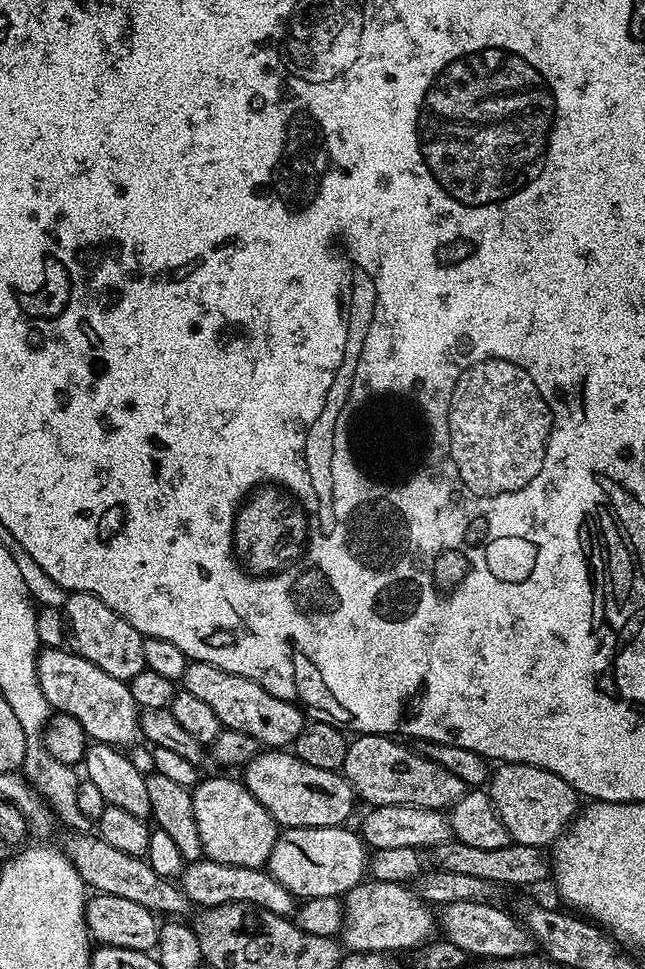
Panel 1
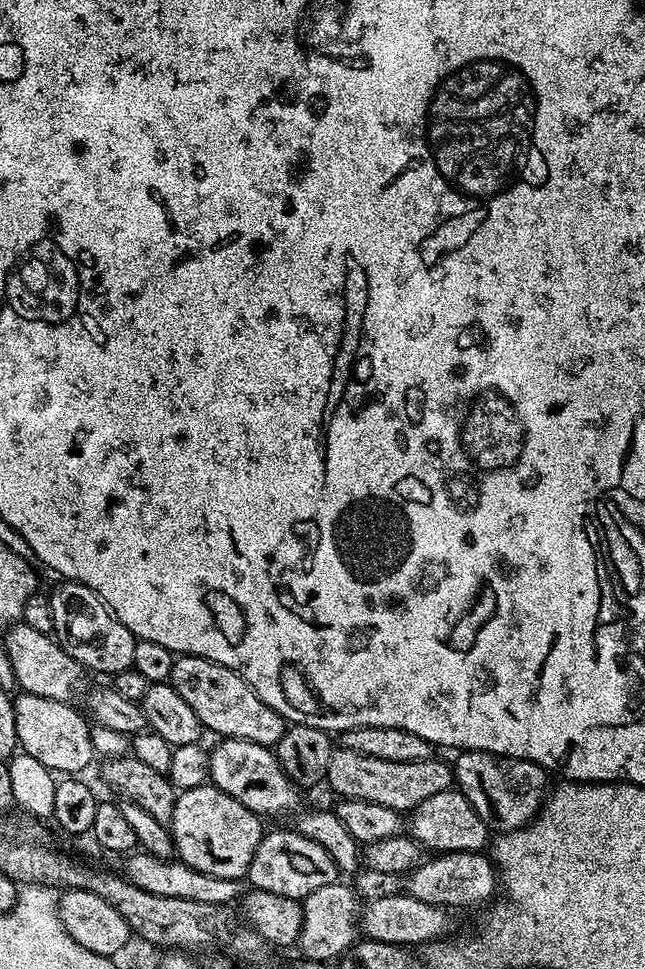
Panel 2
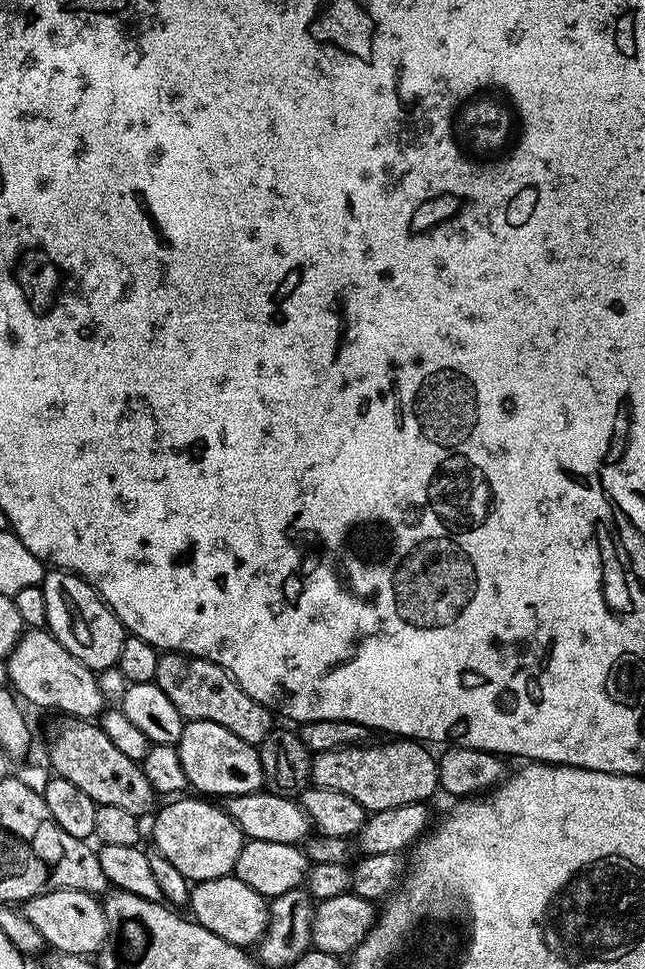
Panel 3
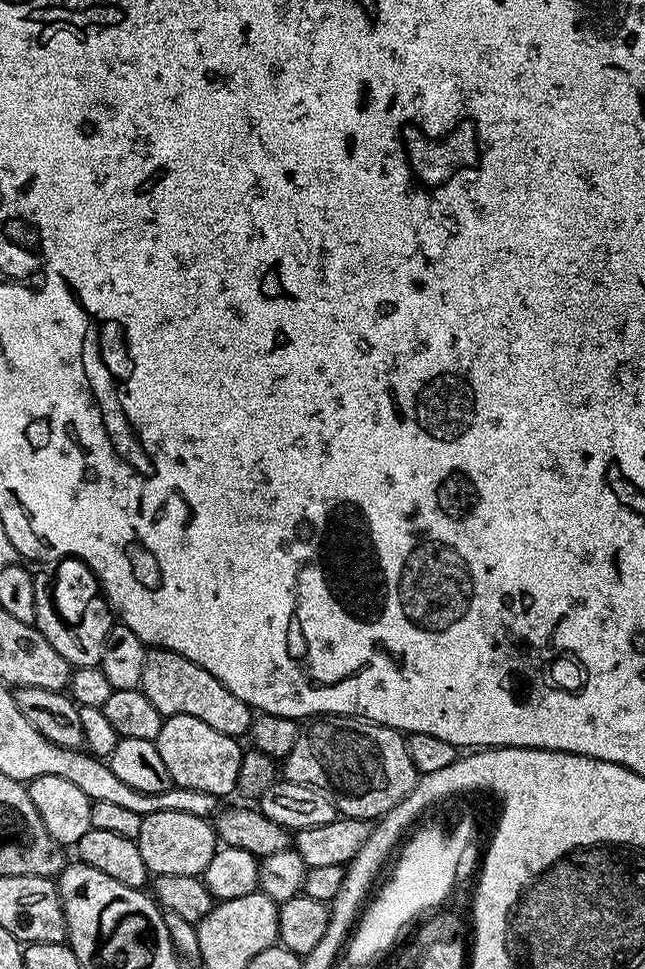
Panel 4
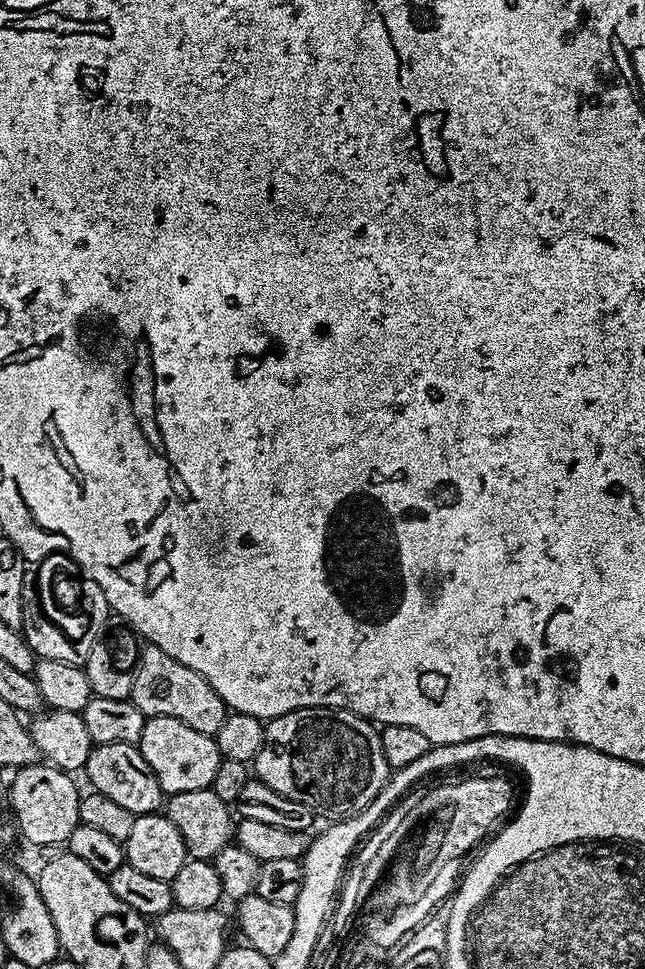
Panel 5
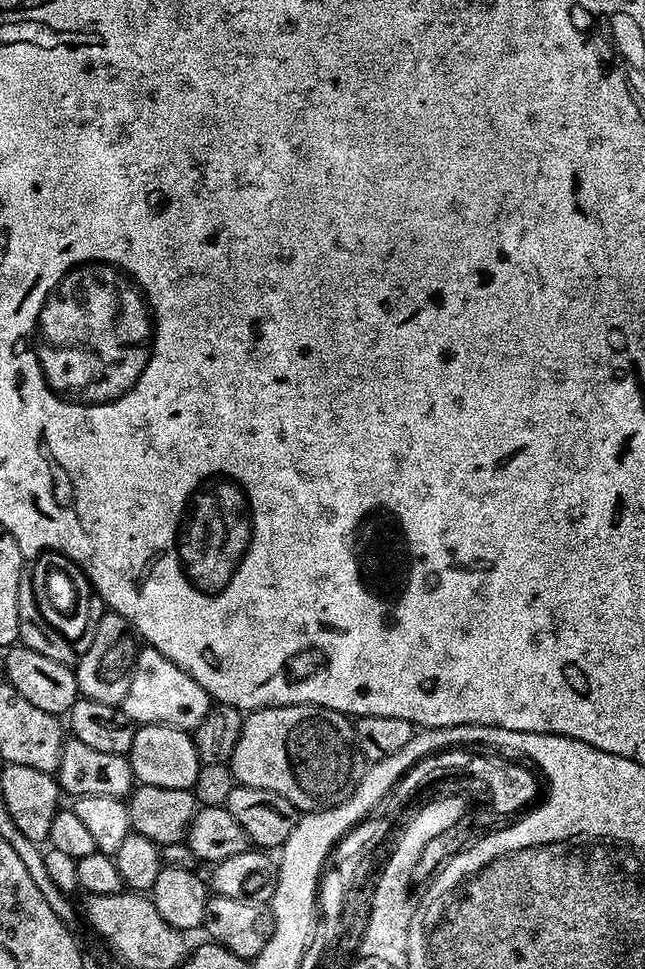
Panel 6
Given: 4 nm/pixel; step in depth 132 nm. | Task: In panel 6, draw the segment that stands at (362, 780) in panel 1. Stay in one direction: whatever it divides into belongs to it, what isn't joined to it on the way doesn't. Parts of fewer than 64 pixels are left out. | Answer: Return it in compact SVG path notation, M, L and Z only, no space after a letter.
M291 704L277 708L258 708L244 716L244 725L238 734L238 746L234 746L230 767L237 784L282 794L286 802L307 814L321 812L323 808L335 808L348 799L350 789L356 788L364 777L366 761L356 745L353 721L344 713L317 704Z

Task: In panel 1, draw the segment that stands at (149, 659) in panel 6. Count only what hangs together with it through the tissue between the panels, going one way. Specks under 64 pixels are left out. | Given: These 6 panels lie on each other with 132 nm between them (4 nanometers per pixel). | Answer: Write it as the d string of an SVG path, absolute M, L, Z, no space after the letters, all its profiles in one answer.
M189 663L182 686L185 691L194 694L194 698L199 698L210 706L210 710L218 714L223 727L250 734L250 738L268 750L284 750L295 745L298 734L302 734L306 723L305 709L299 703L278 698L258 682L250 682L250 678L230 674L210 663Z

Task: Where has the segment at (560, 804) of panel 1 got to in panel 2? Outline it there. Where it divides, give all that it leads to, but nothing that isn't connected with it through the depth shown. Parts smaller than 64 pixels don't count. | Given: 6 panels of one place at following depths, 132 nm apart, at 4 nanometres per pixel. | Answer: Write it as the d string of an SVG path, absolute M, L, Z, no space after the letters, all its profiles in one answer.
M464 750L454 763L455 787L468 799L470 806L497 833L525 828L543 806L550 791L549 773L529 760L513 756L493 756L490 752Z

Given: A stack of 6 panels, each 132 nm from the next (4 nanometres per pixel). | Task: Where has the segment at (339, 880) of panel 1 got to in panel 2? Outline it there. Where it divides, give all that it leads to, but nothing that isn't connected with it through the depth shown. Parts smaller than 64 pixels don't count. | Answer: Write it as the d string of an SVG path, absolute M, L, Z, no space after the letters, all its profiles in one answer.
M294 830L265 831L258 842L258 850L254 850L246 880L252 888L270 890L270 894L282 894L286 898L303 901L305 896L314 894L314 890L337 883L338 869L330 854L326 854L318 842L310 842L310 838Z

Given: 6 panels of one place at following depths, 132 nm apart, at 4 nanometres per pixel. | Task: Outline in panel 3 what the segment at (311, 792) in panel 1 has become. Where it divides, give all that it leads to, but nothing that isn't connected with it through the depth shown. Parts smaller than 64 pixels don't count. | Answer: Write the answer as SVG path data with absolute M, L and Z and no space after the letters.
M187 721L176 749L182 768L186 770L189 785L205 797L227 798L259 792L264 788L262 762L257 745L242 742L238 734L230 734L230 730L226 730L226 726L218 726L218 722Z

